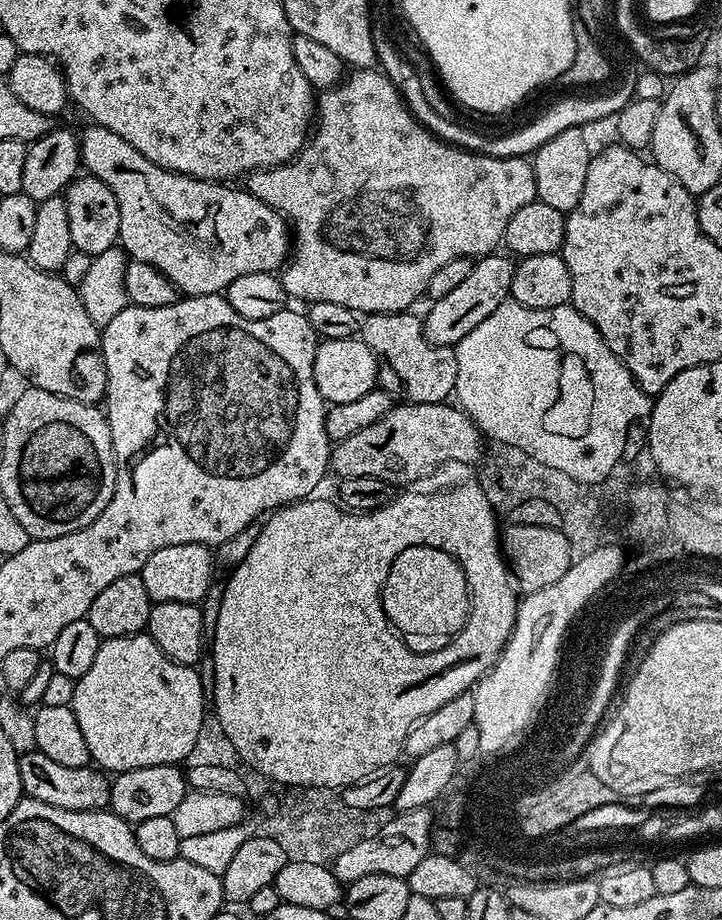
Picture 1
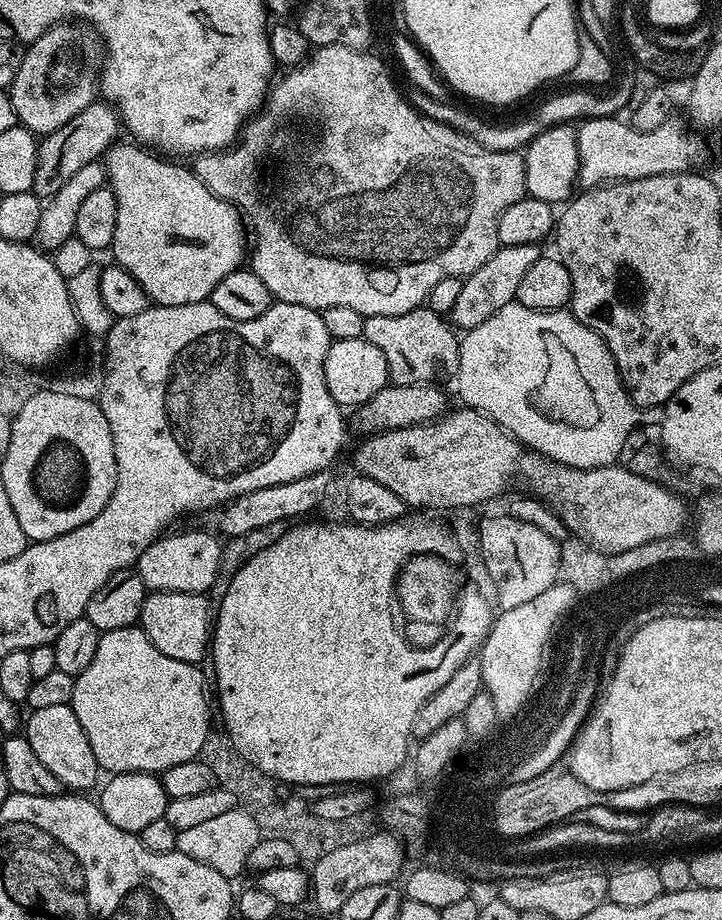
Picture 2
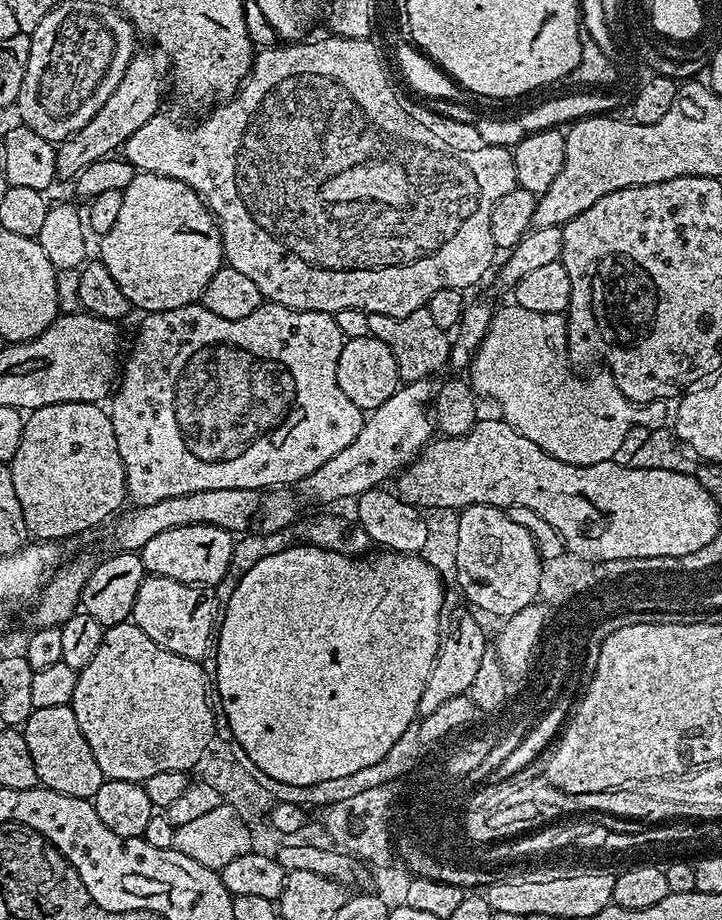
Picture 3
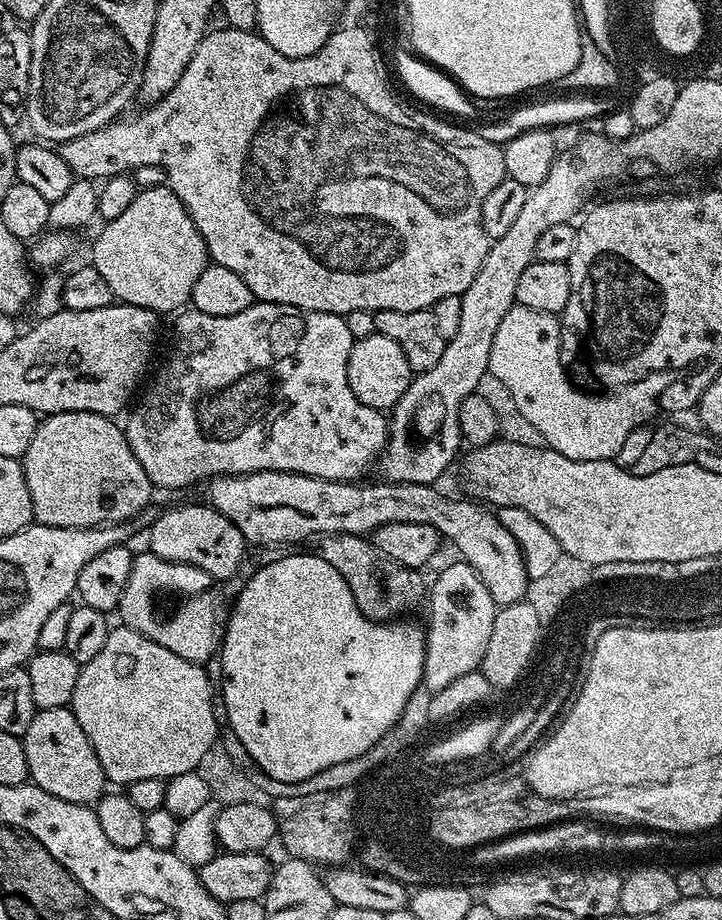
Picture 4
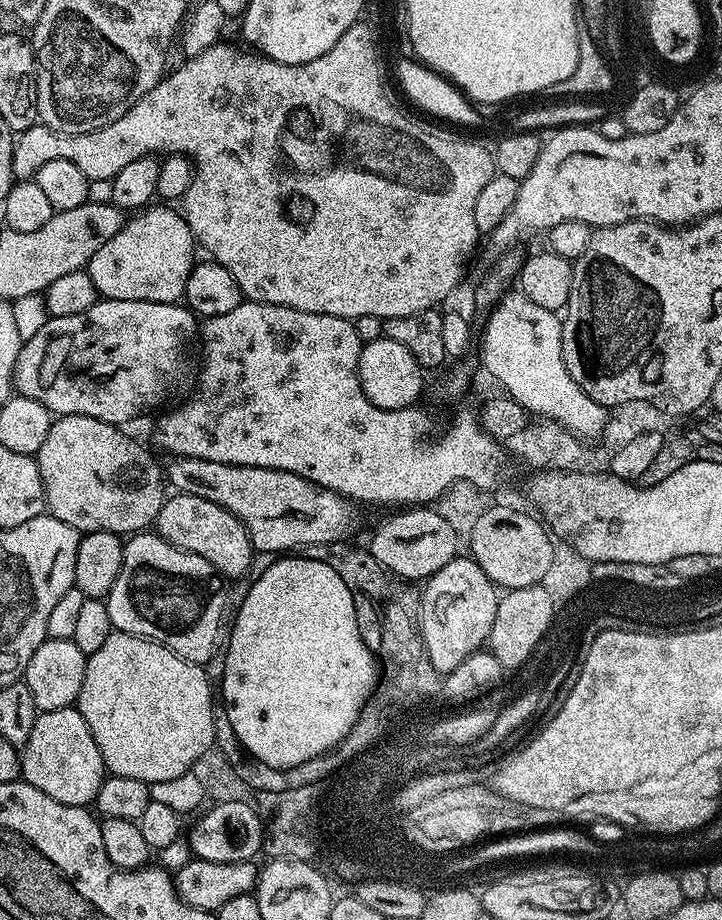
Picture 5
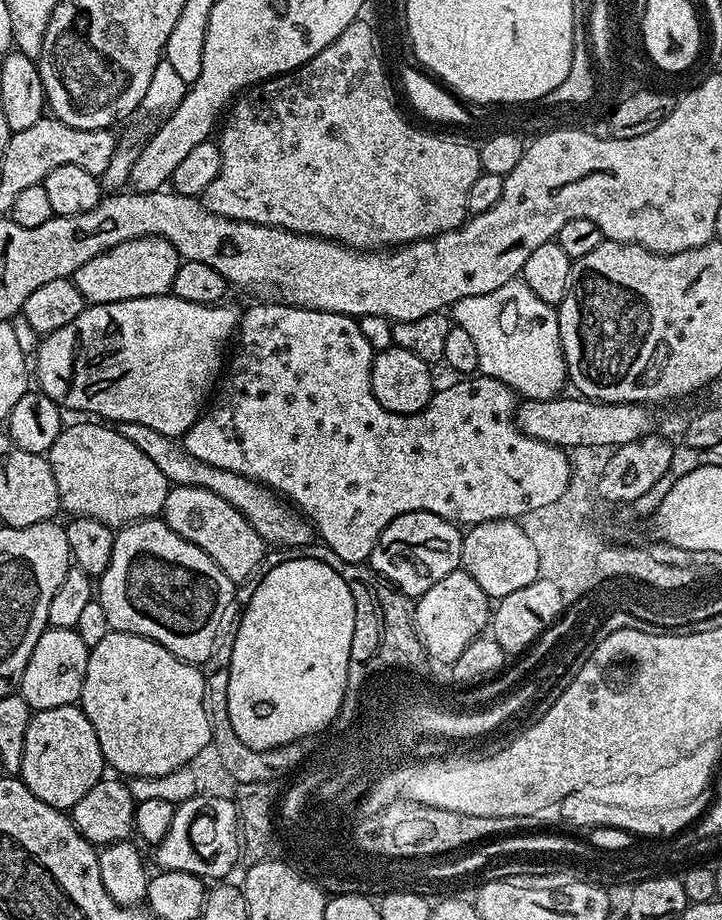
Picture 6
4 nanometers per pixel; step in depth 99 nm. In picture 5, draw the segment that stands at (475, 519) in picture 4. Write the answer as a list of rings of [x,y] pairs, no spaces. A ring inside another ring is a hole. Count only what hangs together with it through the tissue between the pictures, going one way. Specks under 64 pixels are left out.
[[[174,456],[167,462],[169,463],[168,468],[166,464],[167,483],[171,485],[171,487],[173,484],[173,489],[175,489],[176,492],[181,492],[182,494],[194,494],[194,498],[206,498],[206,502],[214,502],[218,506],[230,510],[230,514],[234,514],[234,518],[238,518],[238,522],[242,522],[242,526],[248,532],[252,547],[257,553],[276,552],[272,554],[288,554],[293,550],[304,550],[304,547],[306,547],[307,544],[324,544],[324,546],[335,545],[337,542],[345,539],[346,536],[344,535],[351,530],[352,523],[356,520],[355,510],[357,511],[357,509],[354,507],[353,501],[348,500],[345,496],[338,494],[334,490],[326,490],[322,486],[318,486],[314,482],[310,482],[298,474],[290,474],[286,470],[255,468],[254,466],[238,466],[237,464],[223,464],[222,462],[206,462],[206,458],[186,458],[185,456]]]

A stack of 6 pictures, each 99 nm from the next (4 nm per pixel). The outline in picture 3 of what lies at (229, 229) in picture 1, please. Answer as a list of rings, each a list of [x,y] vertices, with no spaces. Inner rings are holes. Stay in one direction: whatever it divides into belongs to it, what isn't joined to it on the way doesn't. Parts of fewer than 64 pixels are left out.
[[[137,171],[134,182],[130,182],[130,186],[122,189],[122,207],[119,210],[118,218],[114,221],[114,226],[110,226],[107,234],[99,237],[98,243],[100,243],[98,259],[106,266],[106,270],[110,270],[110,275],[113,276],[118,290],[122,290],[122,294],[133,309],[141,308],[141,313],[144,314],[178,310],[187,304],[197,303],[203,297],[206,286],[210,283],[210,278],[214,278],[214,274],[218,274],[218,270],[225,263],[220,228],[216,224],[216,219],[212,217],[211,210],[205,206],[204,199],[190,186],[186,186],[186,182],[178,182],[174,178],[166,178],[162,174],[154,174],[153,172]]]

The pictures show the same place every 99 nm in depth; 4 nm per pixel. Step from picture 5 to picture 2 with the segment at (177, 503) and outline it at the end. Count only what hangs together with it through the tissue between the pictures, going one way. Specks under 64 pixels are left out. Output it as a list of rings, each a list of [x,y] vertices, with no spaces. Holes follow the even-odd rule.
[[[211,531],[175,532],[165,534],[150,546],[146,546],[146,550],[142,550],[142,554],[136,559],[135,571],[140,573],[148,592],[208,594],[215,584],[215,579],[218,578],[221,537]]]

